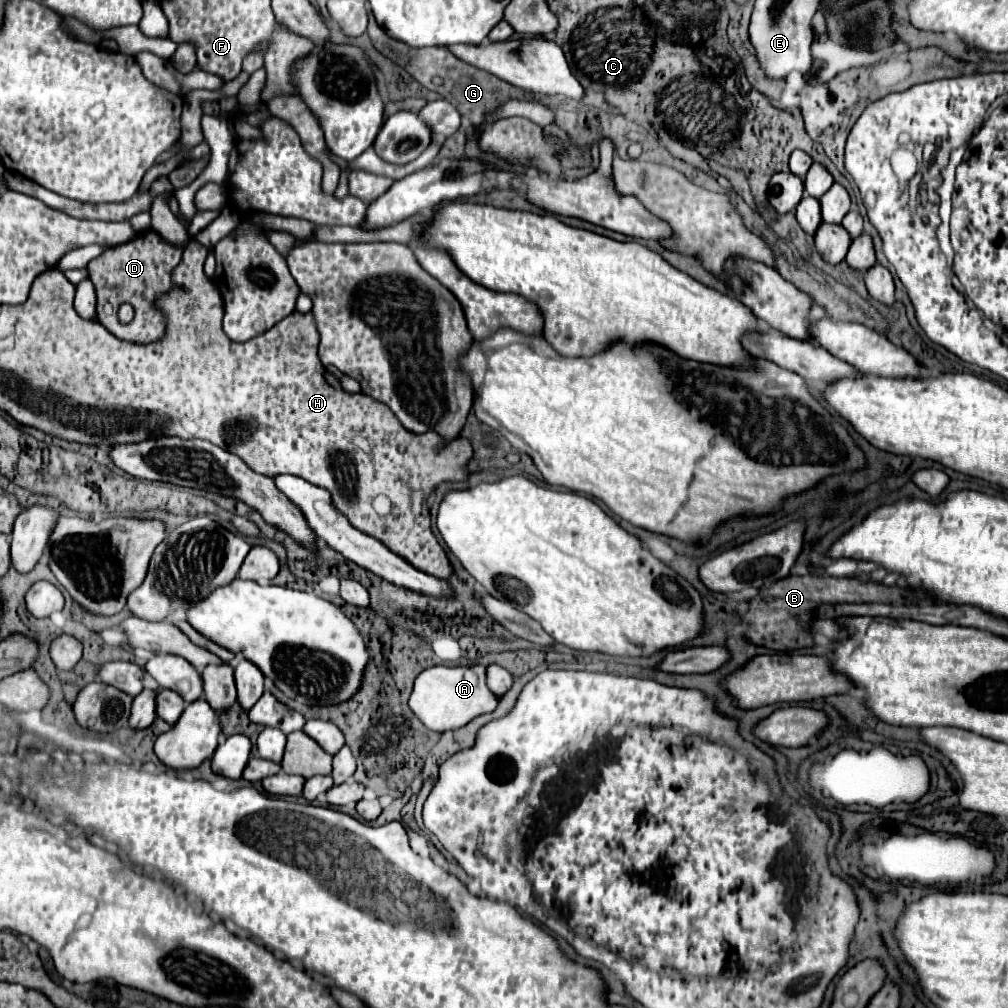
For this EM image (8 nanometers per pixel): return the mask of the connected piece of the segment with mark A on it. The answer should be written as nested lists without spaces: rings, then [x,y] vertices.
[[[433,666],[419,674],[415,680],[413,694],[409,698],[411,710],[435,732],[457,730],[471,722],[481,714],[489,714],[497,708],[499,698],[487,688],[487,666],[471,666],[471,668],[447,668],[447,666]]]

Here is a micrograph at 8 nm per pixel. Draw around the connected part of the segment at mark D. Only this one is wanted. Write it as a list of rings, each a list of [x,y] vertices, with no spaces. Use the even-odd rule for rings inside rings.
[[[147,230],[147,232],[139,232],[133,240],[113,246],[109,248],[103,256],[95,258],[87,270],[89,270],[89,278],[95,284],[97,290],[97,320],[117,338],[121,340],[129,340],[129,342],[157,342],[165,336],[165,314],[155,306],[155,300],[163,294],[167,294],[169,290],[173,290],[173,280],[171,280],[171,272],[173,268],[179,264],[183,254],[183,248],[167,242],[163,236],[155,234],[155,230]],[[121,304],[131,304],[135,308],[135,318],[129,324],[121,324],[117,318],[117,310]]]

